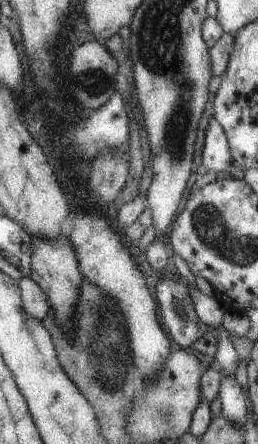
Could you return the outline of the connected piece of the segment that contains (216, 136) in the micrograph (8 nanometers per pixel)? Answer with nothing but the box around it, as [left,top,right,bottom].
[202,118,233,174]

